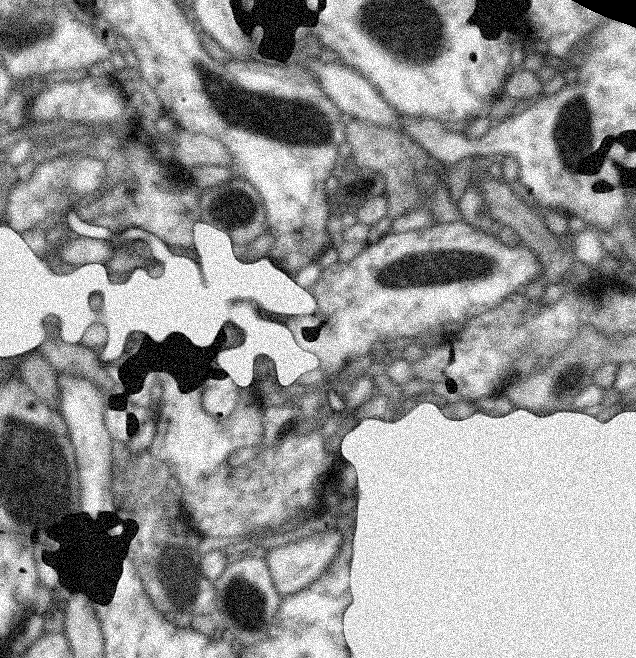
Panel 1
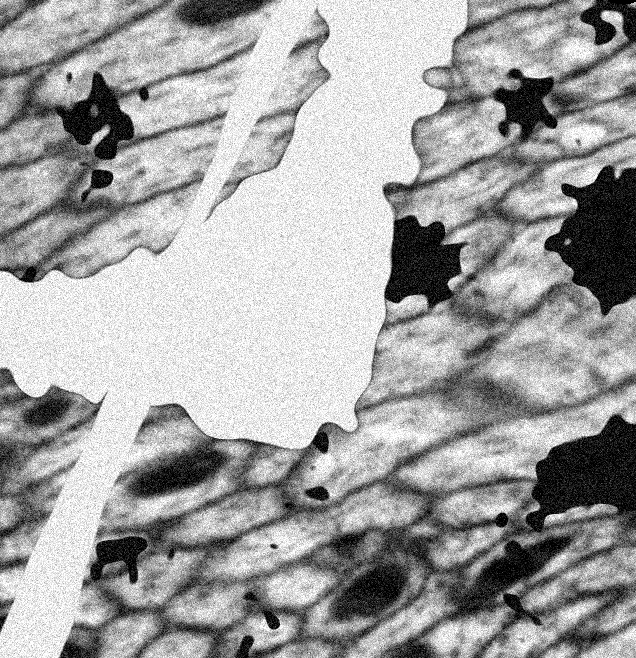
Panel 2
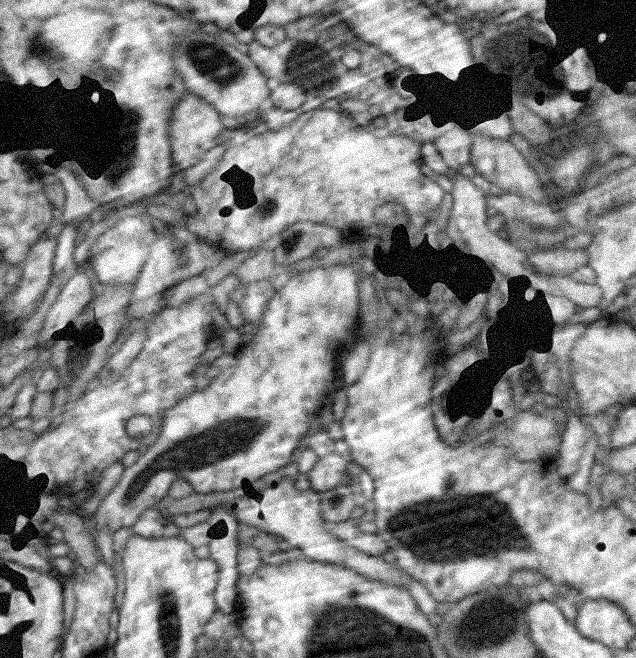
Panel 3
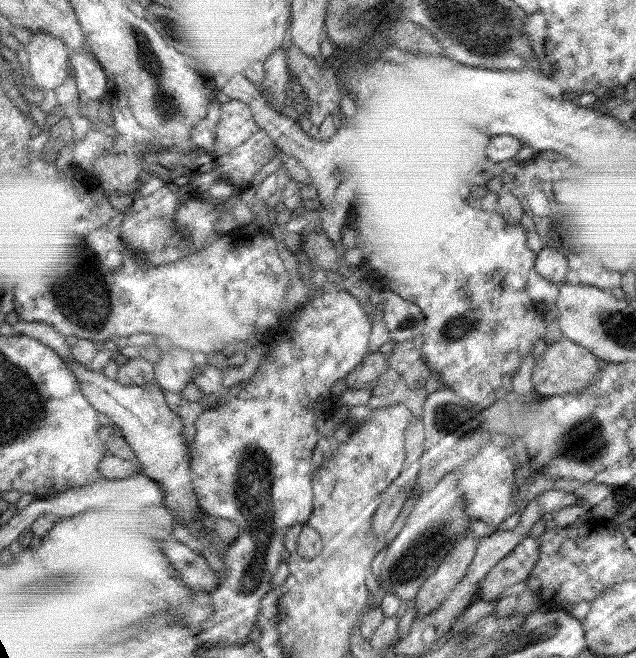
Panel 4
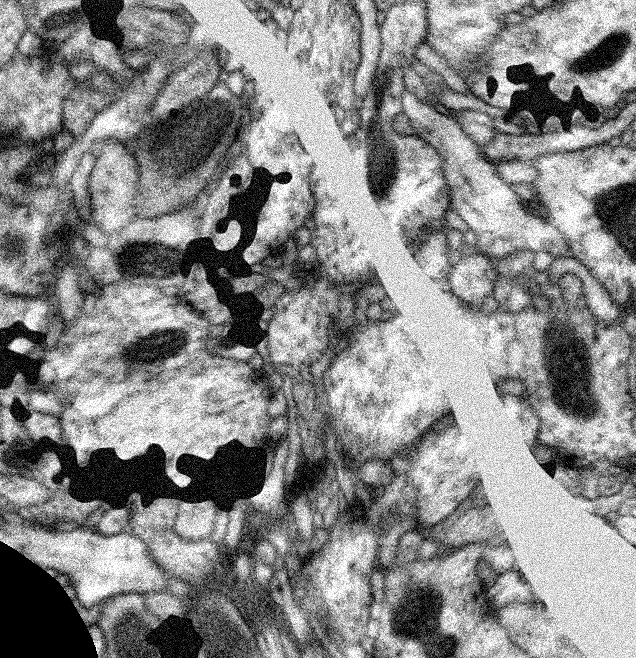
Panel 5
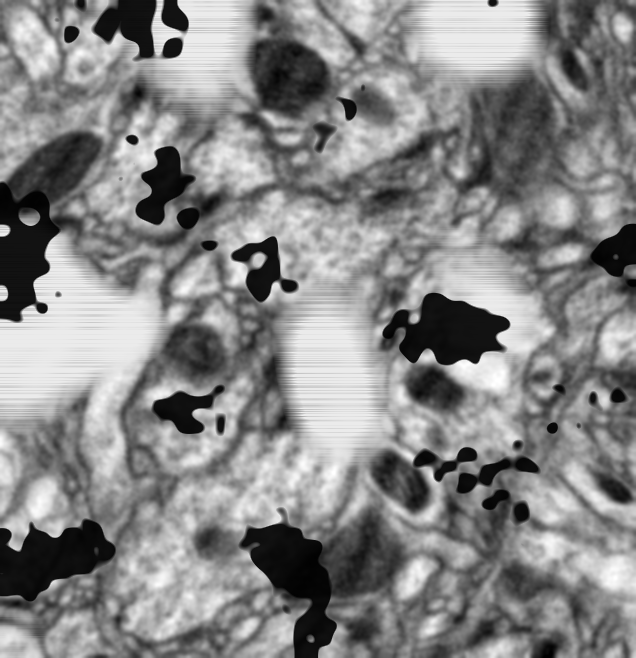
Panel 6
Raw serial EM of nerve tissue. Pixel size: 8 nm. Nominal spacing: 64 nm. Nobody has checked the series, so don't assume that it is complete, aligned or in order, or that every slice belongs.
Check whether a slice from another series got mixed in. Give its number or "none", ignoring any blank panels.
2

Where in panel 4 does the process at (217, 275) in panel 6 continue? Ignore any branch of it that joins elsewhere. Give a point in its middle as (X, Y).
(176, 366)

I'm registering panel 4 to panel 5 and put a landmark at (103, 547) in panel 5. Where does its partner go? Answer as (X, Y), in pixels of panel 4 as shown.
(509, 124)

